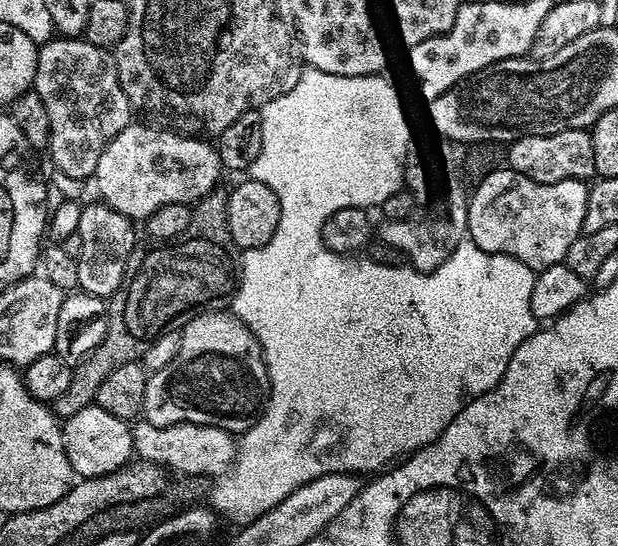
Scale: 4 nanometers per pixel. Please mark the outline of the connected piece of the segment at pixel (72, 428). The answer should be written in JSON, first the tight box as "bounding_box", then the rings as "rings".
{"bounding_box":[62,403,133,477],"rings":[[[93,403],[77,414],[65,417],[62,424],[62,441],[68,454],[71,473],[75,477],[103,476],[115,472],[117,468],[125,468],[131,459],[133,448],[133,431],[127,421],[116,418],[116,414],[108,414],[108,410],[99,408]]]}

